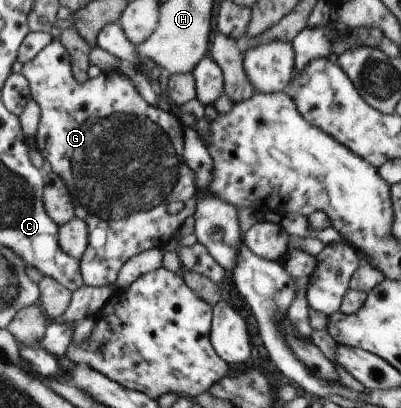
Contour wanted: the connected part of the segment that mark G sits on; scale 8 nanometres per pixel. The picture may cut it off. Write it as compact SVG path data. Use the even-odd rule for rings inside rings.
M58 39L48 43L34 59L23 63L21 74L28 80L32 100L40 105L41 116L37 132L34 135L37 151L43 156L43 159L50 163L52 166L51 171L54 171L56 175L62 176L67 181L68 188L72 192L72 196L74 196L75 217L84 219L90 229L88 255L83 255L78 263L82 268L83 279L87 285L111 287L118 281L119 270L135 255L155 247L172 247L172 243L176 243L176 239L180 239L180 235L184 235L184 227L188 227L188 219L192 219L192 215L196 215L198 186L196 185L195 171L188 167L187 160L184 159L184 127L181 125L179 118L171 111L164 111L148 105L138 93L138 90L134 89L130 79L124 73L120 73L119 70L108 70L102 72L96 78L87 79L86 82L80 83L72 72L71 57L68 55L68 50ZM176 201L184 203L184 209L178 215L170 215L168 213L168 204Z

